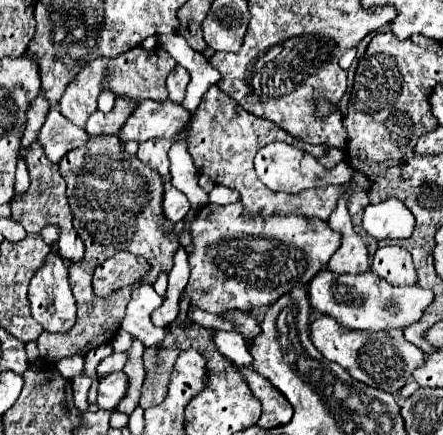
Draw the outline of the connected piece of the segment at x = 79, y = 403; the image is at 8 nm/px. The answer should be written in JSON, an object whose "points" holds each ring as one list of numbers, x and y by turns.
{"points":[[85,374,72,379,74,404,80,411,88,410,89,404,87,401,87,397,91,384,91,378,86,376]]}

